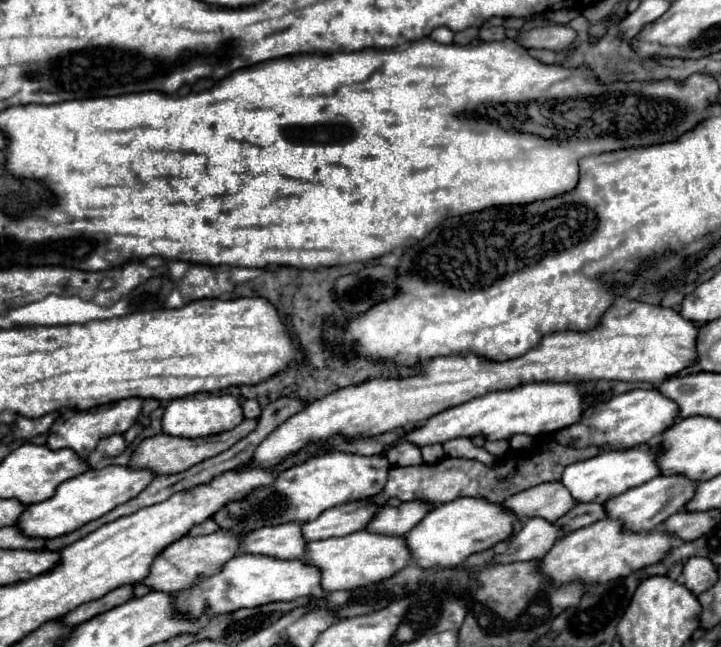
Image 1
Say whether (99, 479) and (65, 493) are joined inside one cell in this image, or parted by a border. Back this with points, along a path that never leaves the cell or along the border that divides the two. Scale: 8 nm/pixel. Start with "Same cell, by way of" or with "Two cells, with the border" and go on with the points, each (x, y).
Same cell, by way of (75, 487)

